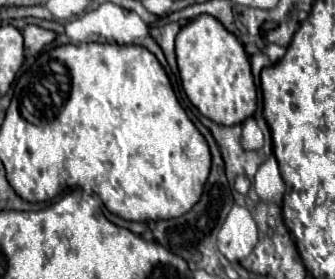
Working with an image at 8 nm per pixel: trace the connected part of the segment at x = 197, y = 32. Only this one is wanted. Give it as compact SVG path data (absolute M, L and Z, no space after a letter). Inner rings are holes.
M196 17L184 25L176 41L176 61L186 97L208 119L240 125L256 111L256 85L242 43L214 17Z

